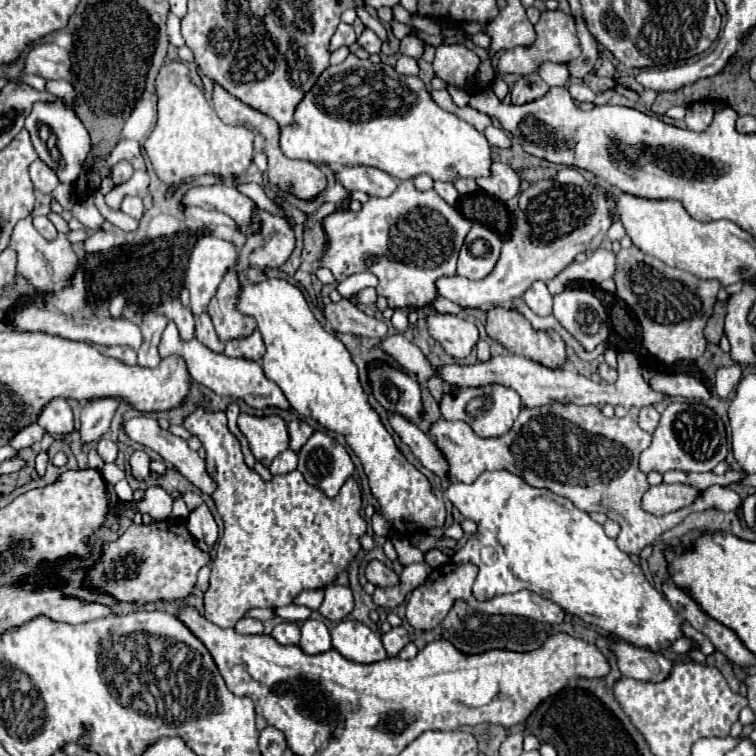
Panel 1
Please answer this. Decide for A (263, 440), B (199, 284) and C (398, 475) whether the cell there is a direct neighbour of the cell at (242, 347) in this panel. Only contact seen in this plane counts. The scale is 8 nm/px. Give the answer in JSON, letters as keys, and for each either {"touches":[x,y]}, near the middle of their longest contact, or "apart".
{"A":"apart","B":"apart","C":{"touches":[263,343]}}

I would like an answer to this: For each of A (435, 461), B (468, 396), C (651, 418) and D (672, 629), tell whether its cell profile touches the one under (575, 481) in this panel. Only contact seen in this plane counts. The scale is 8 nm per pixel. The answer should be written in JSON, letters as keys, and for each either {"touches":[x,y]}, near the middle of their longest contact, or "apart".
{"A":{"touches":[441,454]},"B":{"touches":[479,434]},"C":{"touches":[640,426]},"D":{"touches":[528,483]}}

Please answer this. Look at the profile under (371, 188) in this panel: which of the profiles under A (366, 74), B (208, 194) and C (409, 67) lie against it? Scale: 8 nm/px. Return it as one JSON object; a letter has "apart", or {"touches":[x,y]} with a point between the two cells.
{"A":{"touches":[369,166]},"B":"apart","C":"apart"}

